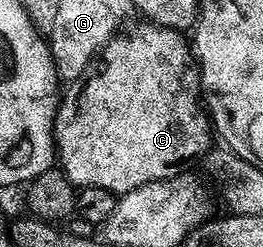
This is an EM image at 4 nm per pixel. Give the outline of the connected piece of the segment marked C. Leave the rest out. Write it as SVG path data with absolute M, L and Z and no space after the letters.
M142 24L128 33L120 32L103 46L103 66L84 83L79 102L64 104L56 116L57 165L76 187L105 187L122 195L145 183L179 176L194 157L202 158L212 148L211 118L201 100L199 67L188 38L178 29Z

